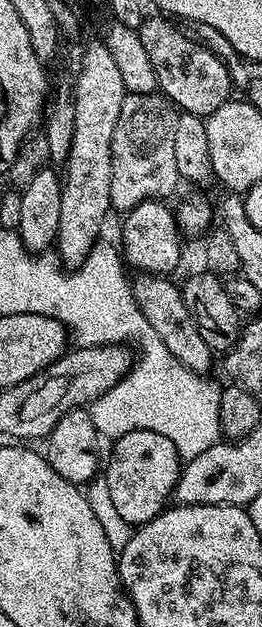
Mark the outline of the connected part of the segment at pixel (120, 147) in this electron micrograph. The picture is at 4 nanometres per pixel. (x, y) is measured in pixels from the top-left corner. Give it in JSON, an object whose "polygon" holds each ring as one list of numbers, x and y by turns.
{"polygon":[[127,93,116,133,112,136,112,196,111,207,125,212,136,204,147,202,158,191,170,194,180,185,176,168,176,124,179,111,164,101,161,93]]}

